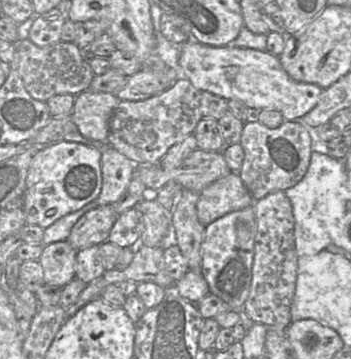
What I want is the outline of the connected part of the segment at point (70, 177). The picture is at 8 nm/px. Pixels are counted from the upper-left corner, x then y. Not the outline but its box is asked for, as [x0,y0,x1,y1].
[26,141,102,229]

